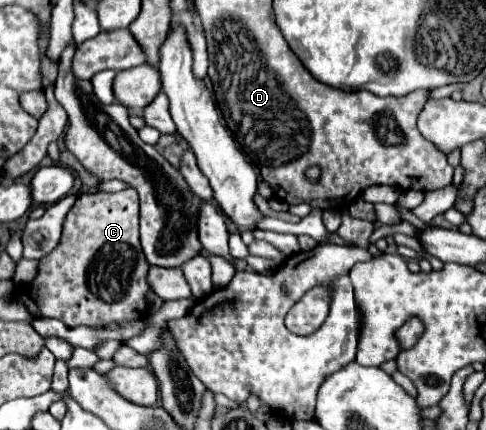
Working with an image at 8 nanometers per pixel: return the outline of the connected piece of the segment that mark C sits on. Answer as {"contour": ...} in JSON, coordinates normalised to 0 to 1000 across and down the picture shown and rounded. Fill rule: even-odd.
{"contour":[[[267,435],[267,440],[255,440],[247,449],[198,449],[198,453],[165,453],[152,472],[152,481],[144,486],[144,495],[136,500],[136,514],[132,514],[132,537],[128,537],[128,551],[123,551],[123,565],[115,570],[111,584],[103,584],[103,593],[91,593],[82,602],[82,630],[78,630],[78,644],[53,663],[53,667],[41,667],[33,677],[33,691],[58,714],[62,733],[66,737],[115,737],[123,747],[132,747],[132,756],[140,760],[165,760],[165,756],[181,756],[181,760],[214,760],[222,751],[243,751],[243,747],[267,747],[267,742],[292,742],[305,733],[305,658],[300,658],[300,630],[309,626],[300,598],[292,593],[292,574],[288,574],[288,560],[284,560],[284,449]]]}

